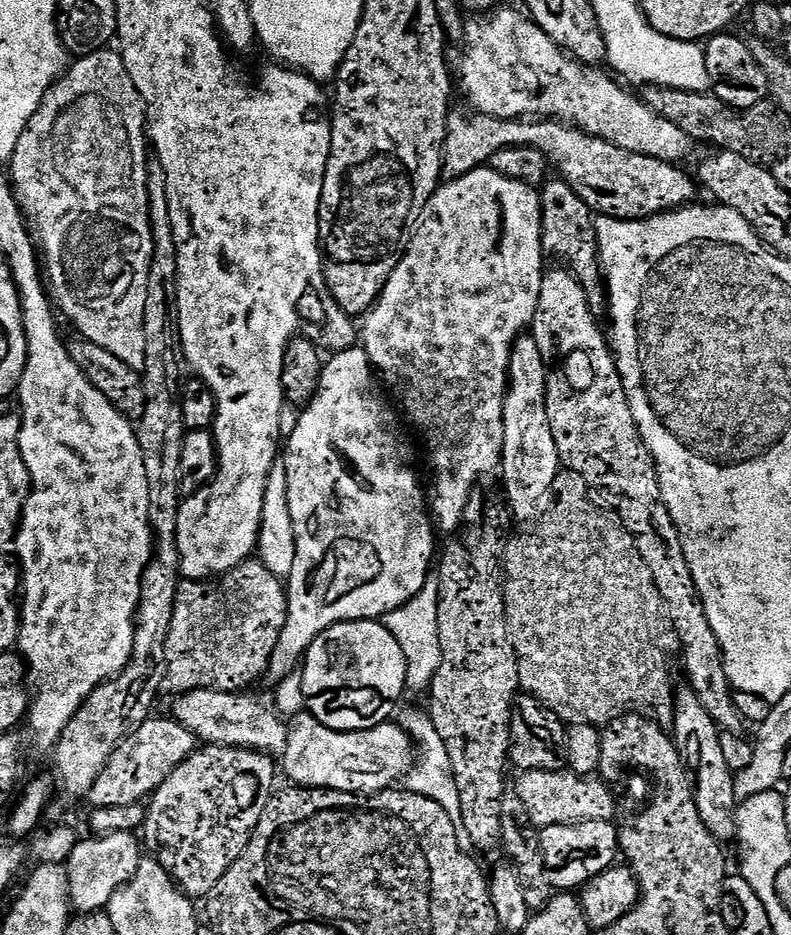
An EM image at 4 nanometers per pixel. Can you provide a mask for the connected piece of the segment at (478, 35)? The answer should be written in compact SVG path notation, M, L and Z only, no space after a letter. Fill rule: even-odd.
M500 6L483 18L472 18L464 28L464 53L456 72L460 75L460 88L468 95L475 111L481 116L493 116L499 120L521 118L547 118L579 128L589 136L597 136L627 152L646 154L650 158L684 162L694 148L690 139L678 126L666 122L654 110L645 106L639 95L631 96L627 87L619 88L607 71L599 72L596 66L585 66L559 48L546 33L523 11Z

